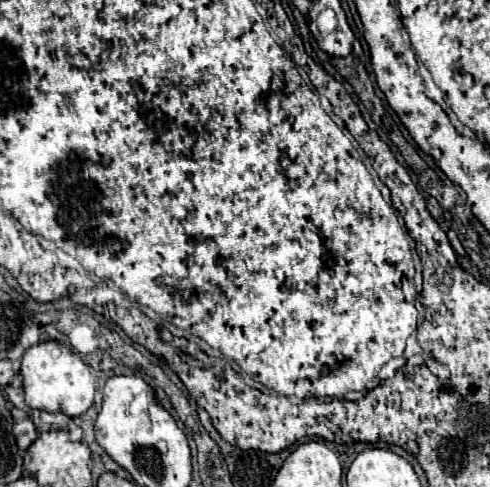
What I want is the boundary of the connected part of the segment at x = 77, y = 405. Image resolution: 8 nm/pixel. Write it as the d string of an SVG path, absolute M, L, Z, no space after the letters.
M41 342L31 346L21 360L21 376L23 376L23 390L25 402L31 408L65 414L69 418L81 416L93 406L95 396L95 376L91 368L81 360L81 356L59 342Z

